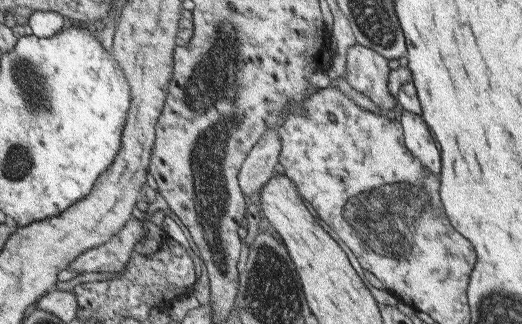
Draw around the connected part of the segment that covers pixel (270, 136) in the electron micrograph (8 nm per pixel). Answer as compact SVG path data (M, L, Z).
M269 127L261 139L249 151L248 158L241 163L240 187L245 196L259 192L261 187L274 177L272 173L275 163L278 162L280 140L277 128Z

